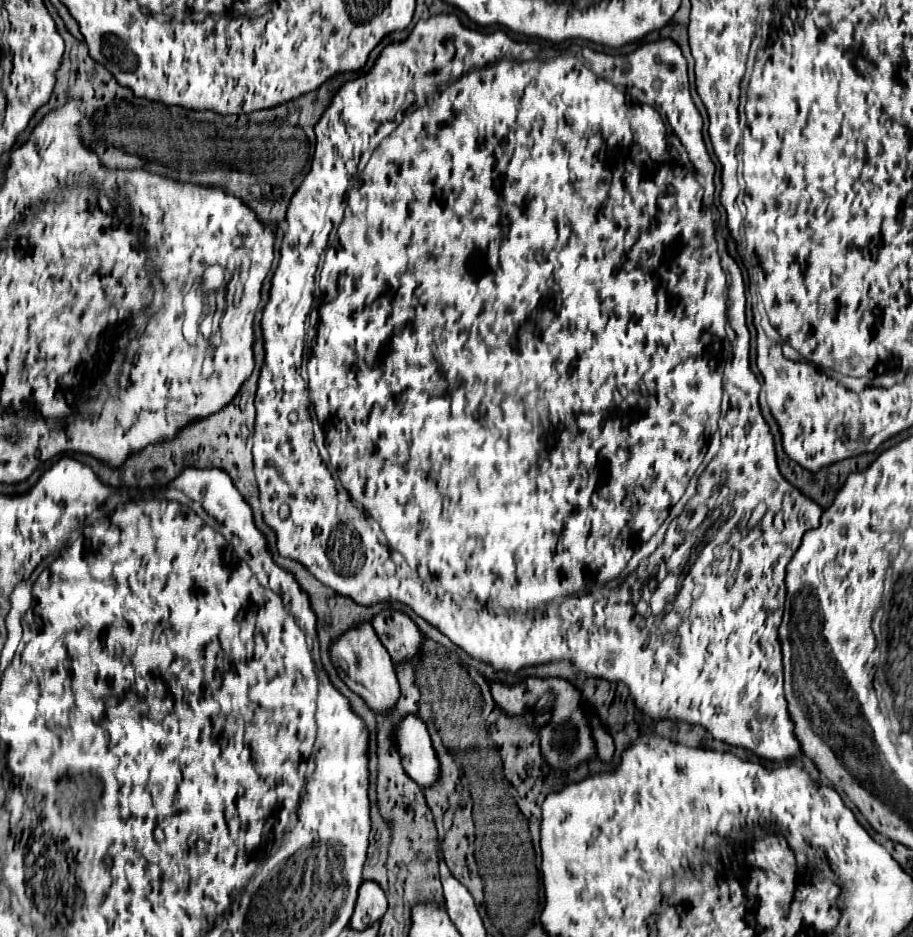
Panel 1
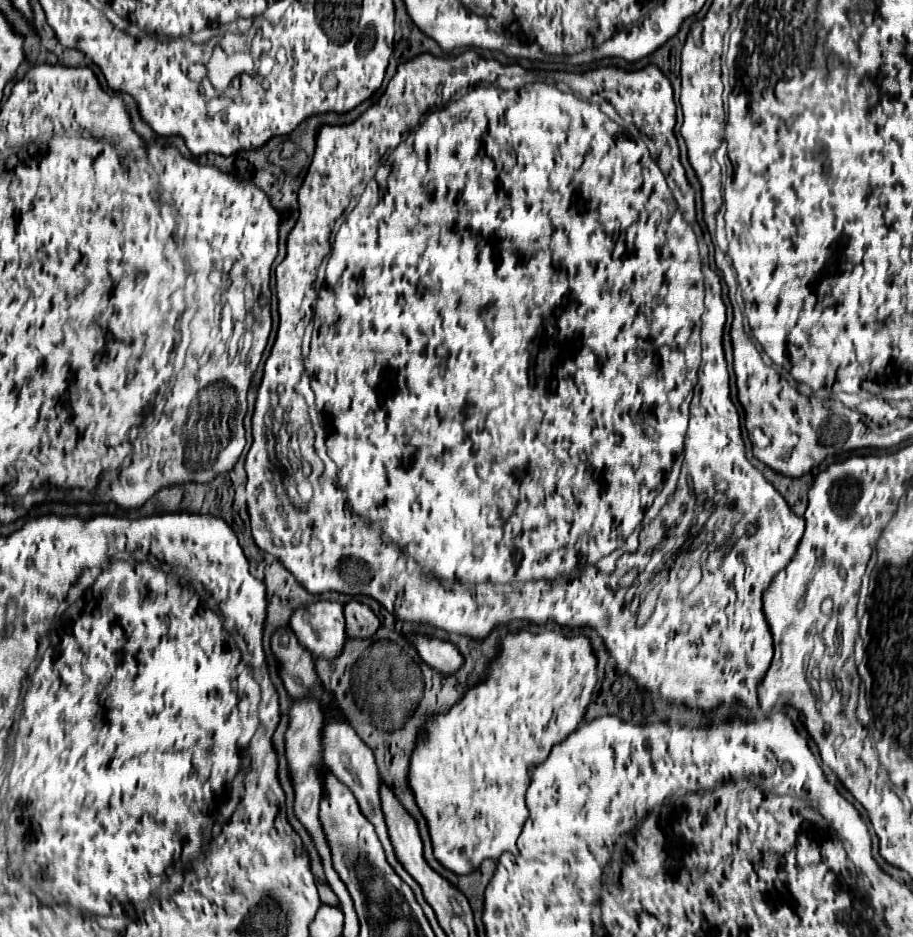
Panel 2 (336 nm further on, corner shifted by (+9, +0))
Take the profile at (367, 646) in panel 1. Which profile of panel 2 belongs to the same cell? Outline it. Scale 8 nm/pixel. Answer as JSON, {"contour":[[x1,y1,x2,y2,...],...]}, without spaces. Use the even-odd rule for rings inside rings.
{"contour":[[318,601,308,607,298,607,290,619,290,629,296,633,302,647,306,647,314,657,338,657,342,645,346,645,346,625,344,625,344,605,332,601]]}

